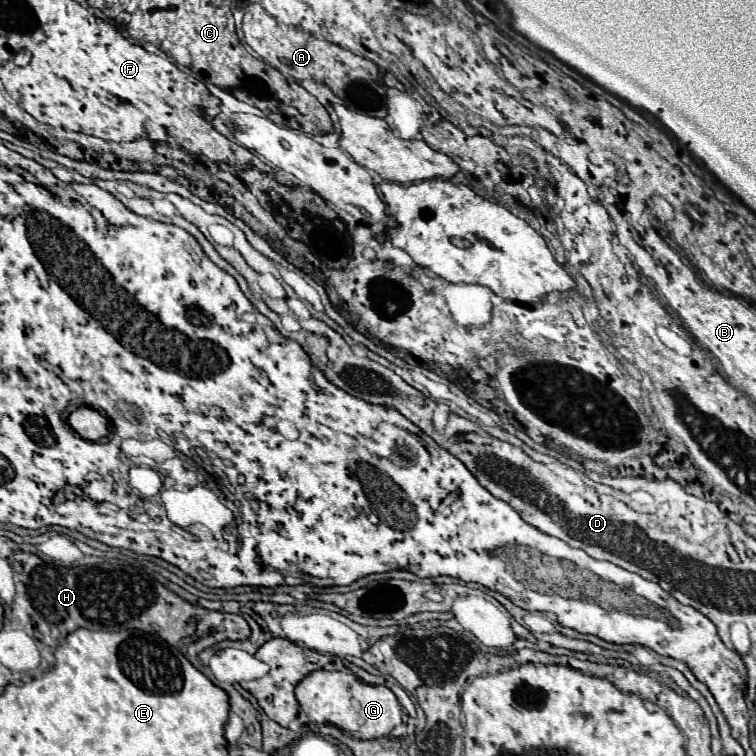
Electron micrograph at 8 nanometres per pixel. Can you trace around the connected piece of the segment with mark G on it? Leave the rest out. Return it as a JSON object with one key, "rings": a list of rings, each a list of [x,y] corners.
{"rings":[[[311,672],[305,676],[305,680],[301,680],[301,684],[297,684],[295,696],[311,722],[333,724],[359,740],[385,738],[395,726],[403,722],[403,712],[397,696],[385,686],[365,684],[353,672]]]}

